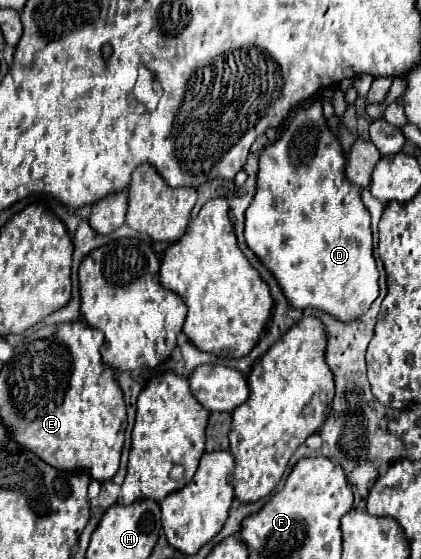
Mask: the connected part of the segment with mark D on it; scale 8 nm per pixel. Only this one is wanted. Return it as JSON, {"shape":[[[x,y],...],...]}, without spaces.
{"shape":[[[313,101],[287,117],[281,137],[261,151],[257,193],[245,213],[247,247],[275,275],[285,297],[297,309],[315,307],[339,321],[359,319],[379,295],[379,271],[373,259],[371,219],[361,201],[361,189],[345,177],[347,159],[337,137],[327,127],[321,103]]]}

